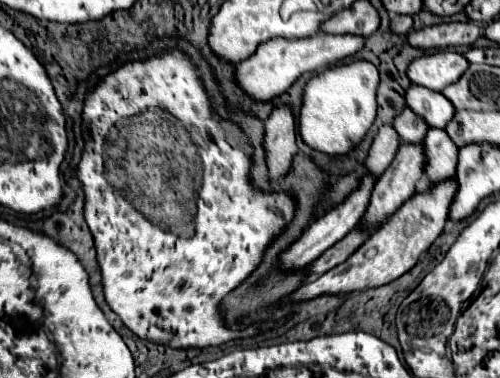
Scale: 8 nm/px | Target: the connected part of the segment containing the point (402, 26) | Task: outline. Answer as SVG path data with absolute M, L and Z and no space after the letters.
M393 16L389 26L391 26L391 32L405 36L413 28L413 20L411 20L411 16Z

